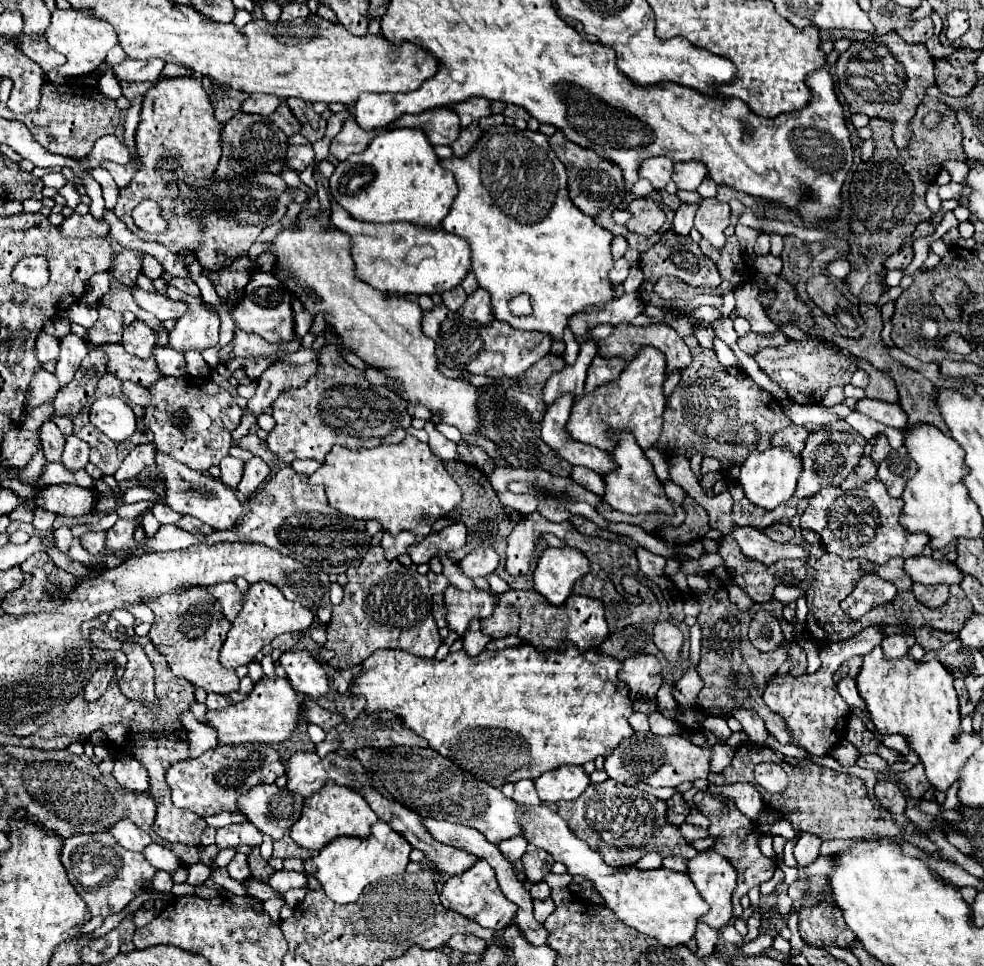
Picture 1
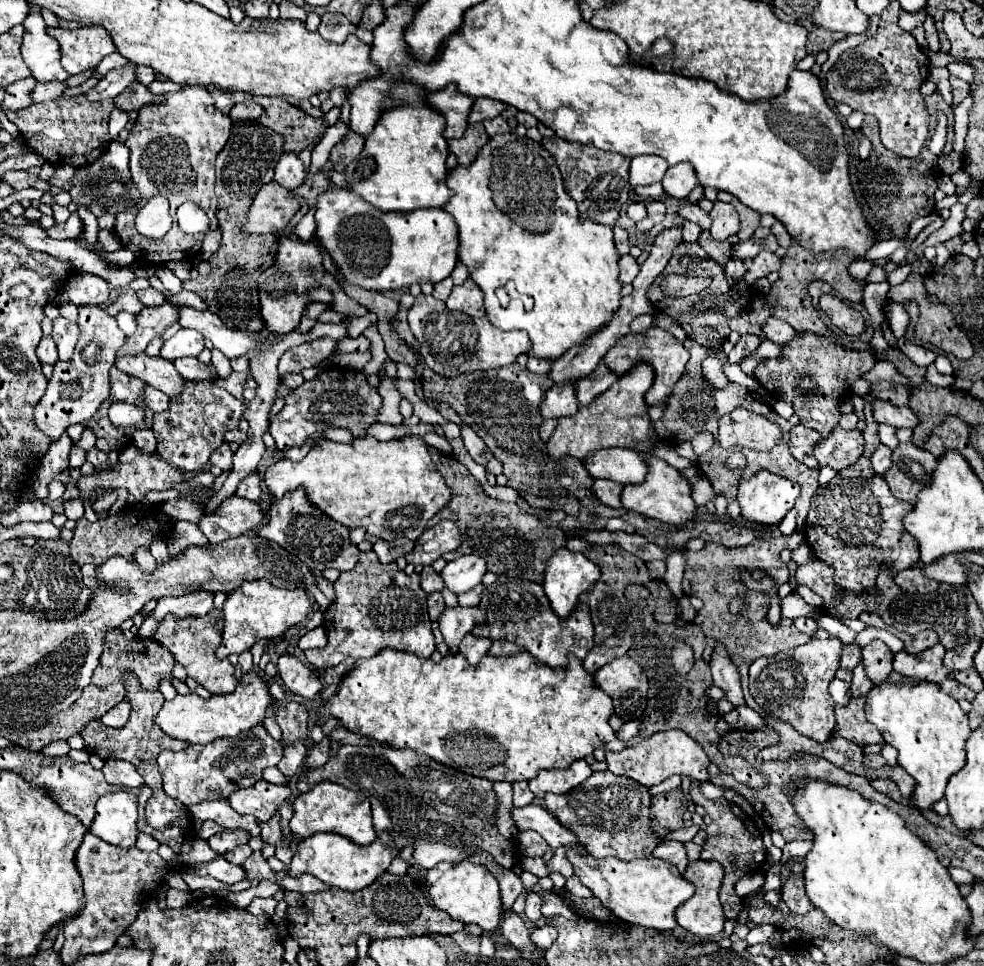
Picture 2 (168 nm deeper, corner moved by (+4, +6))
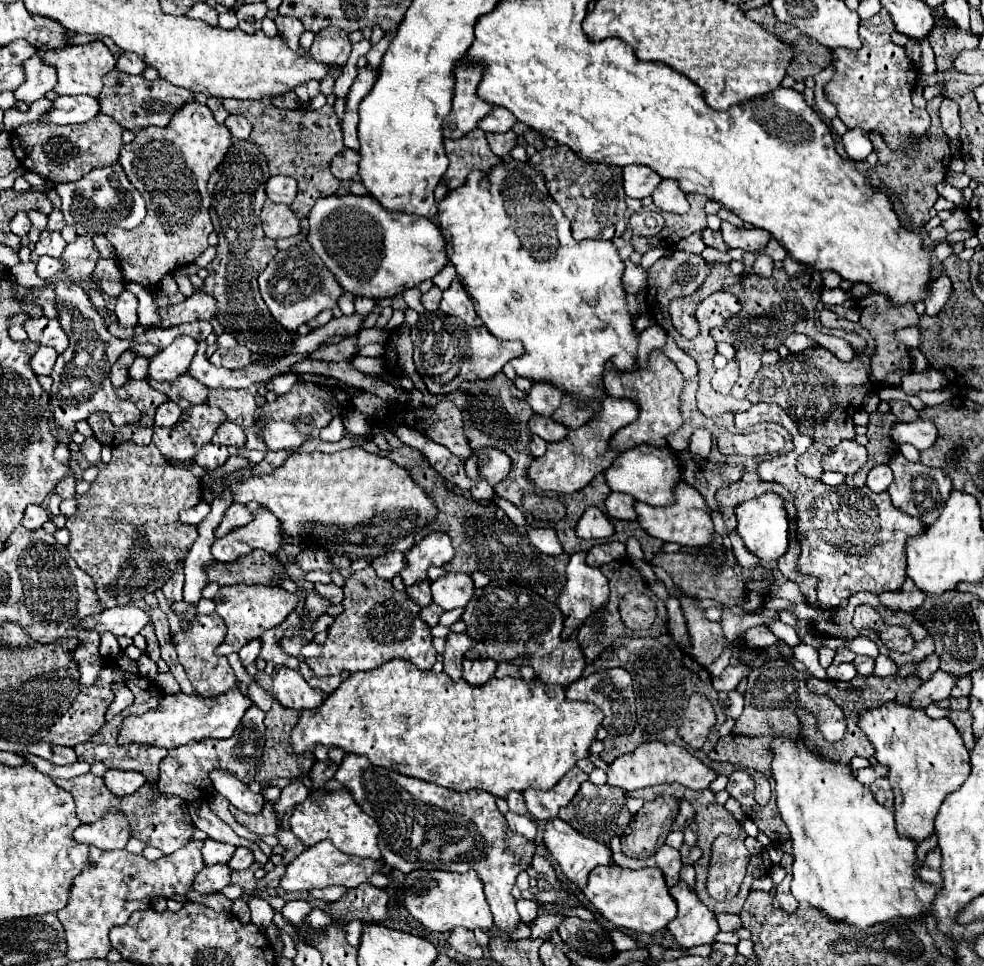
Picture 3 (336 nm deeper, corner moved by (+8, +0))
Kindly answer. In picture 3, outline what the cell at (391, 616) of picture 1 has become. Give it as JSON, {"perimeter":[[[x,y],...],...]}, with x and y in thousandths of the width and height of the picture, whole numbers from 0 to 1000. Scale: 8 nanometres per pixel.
{"perimeter":[[[376,586],[360,592],[348,611],[350,631],[333,652],[327,679],[311,681],[311,687],[321,700],[339,700],[350,694],[378,694],[398,681],[411,681],[427,694],[437,694],[441,689],[443,673],[439,669],[437,648],[427,642],[427,627],[413,613],[400,611],[396,600],[386,600]]]}

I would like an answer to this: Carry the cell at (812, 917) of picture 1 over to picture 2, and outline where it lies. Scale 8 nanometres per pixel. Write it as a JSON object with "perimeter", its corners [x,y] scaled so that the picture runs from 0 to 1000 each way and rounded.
{"perimeter":[[[803,903],[795,915],[795,932],[807,946],[819,946],[821,942],[827,940],[823,930],[817,923],[817,907],[815,903]]]}

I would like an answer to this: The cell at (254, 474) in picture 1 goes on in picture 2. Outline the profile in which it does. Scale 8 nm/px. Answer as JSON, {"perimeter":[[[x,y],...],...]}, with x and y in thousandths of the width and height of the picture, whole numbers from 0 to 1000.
{"perimeter":[[[260,489],[260,491],[254,491],[252,495],[246,497],[246,501],[244,501],[242,507],[240,507],[240,513],[262,520],[262,518],[264,518],[264,509],[266,509],[266,507],[264,507],[264,493],[262,493],[262,489]]]}

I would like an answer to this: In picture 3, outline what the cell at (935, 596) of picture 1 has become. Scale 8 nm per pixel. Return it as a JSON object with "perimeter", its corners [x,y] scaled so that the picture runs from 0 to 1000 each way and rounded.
{"perimeter":[[[919,607],[919,609],[911,611],[911,613],[898,613],[898,615],[894,615],[896,627],[907,629],[907,631],[919,631],[919,634],[931,631],[939,623],[939,619],[941,619],[941,615],[933,607],[929,607],[925,611]]]}

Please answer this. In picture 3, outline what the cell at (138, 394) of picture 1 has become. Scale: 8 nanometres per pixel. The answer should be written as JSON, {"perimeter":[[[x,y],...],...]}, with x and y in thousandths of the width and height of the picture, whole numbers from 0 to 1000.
{"perimeter":[[[167,416],[167,418],[163,418],[163,420],[159,422],[159,433],[157,433],[157,437],[159,437],[159,441],[177,441],[177,439],[181,437],[183,427],[185,427],[185,424],[183,424],[179,418]]]}

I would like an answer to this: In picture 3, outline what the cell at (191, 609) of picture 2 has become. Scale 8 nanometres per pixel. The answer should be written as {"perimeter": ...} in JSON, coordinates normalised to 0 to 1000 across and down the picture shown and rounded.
{"perimeter":[[[114,629],[106,631],[104,638],[93,638],[81,648],[98,654],[114,654],[116,658],[138,658],[146,648],[154,646],[154,640],[140,629]]]}

